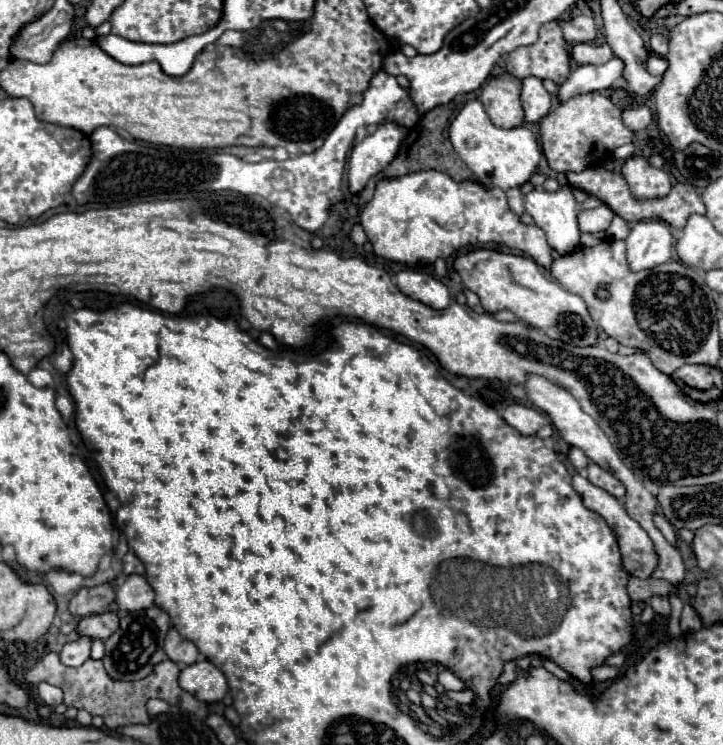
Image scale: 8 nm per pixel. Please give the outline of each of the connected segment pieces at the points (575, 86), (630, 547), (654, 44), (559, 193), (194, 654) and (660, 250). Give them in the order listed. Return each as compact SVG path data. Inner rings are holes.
M617 56L601 66L591 66L591 64L577 66L571 72L571 76L567 78L567 82L561 84L559 100L565 102L577 94L607 90L615 84L615 80L619 80L623 76L623 68L625 68L625 64Z
M575 474L575 476L573 476L573 488L575 488L575 492L581 496L583 504L585 504L589 510L593 510L593 512L597 512L599 516L603 516L605 522L609 524L609 528L615 532L625 570L627 570L631 576L637 576L637 578L643 578L643 580L645 580L645 578L651 578L653 570L657 568L657 552L655 552L655 548L653 548L653 542L651 542L649 534L647 534L633 518L629 518L629 514L625 512L625 508L621 506L621 502L619 502L615 496L611 496L611 494L607 494L605 490L593 486L593 484L591 484L587 478L583 478L581 474Z
M661 34L651 36L651 46L649 46L649 50L651 50L653 54L657 54L657 56L667 56L667 38L661 36Z
M563 184L555 192L533 188L525 196L527 214L533 216L535 224L545 230L547 242L561 256L579 248L579 226L577 226L577 200L571 186Z
M171 628L165 638L165 654L179 666L191 666L199 658L197 648L189 640L185 640L175 628Z
M649 220L637 222L629 236L625 238L627 244L627 264L629 270L649 270L659 266L671 258L673 250L673 234L665 222Z

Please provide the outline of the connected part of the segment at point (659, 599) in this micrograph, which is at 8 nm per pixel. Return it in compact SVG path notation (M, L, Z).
M653 596L653 598L649 600L649 604L651 604L651 608L653 608L657 614L669 616L669 600L667 600L665 596Z

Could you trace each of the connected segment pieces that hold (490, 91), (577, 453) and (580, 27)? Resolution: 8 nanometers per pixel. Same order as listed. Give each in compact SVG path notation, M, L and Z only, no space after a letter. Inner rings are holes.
M507 72L491 78L485 84L481 92L481 102L495 126L517 128L523 124L523 108L519 92L521 92L521 80Z
M570 447L569 457L570 457L569 461L576 470L586 468L586 466L589 463L589 459L587 458L587 456L584 454L582 450L579 450L578 448Z
M579 14L577 18L563 22L563 36L565 36L569 46L579 44L579 42L591 42L597 36L595 20L585 16L585 14Z

